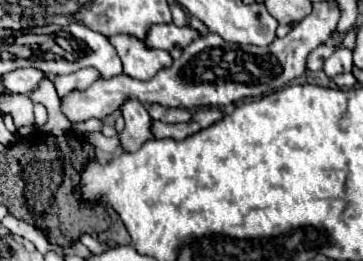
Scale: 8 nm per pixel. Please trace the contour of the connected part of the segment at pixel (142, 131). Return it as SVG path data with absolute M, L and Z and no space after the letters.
M126 98L126 104L122 104L120 110L126 120L124 132L118 134L124 150L132 152L132 150L140 148L146 140L154 138L154 136L150 136L150 120L152 118L136 98Z

